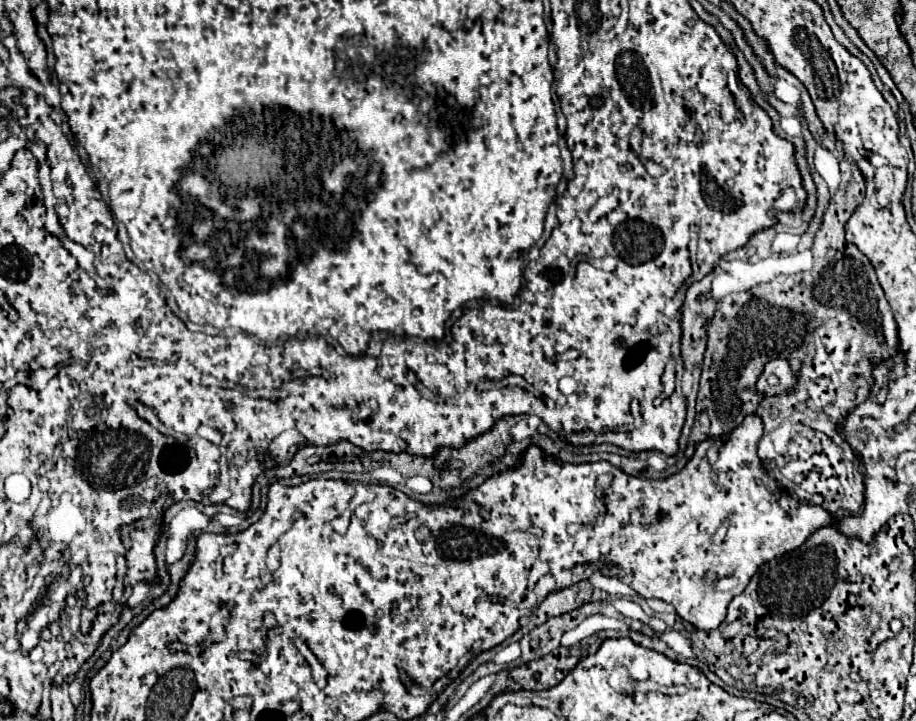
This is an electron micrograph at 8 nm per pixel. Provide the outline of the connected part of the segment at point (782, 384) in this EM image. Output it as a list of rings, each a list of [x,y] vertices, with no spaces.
[[[771,360],[757,382],[757,390],[761,394],[783,394],[789,392],[795,382],[797,374],[791,370],[787,360]]]

